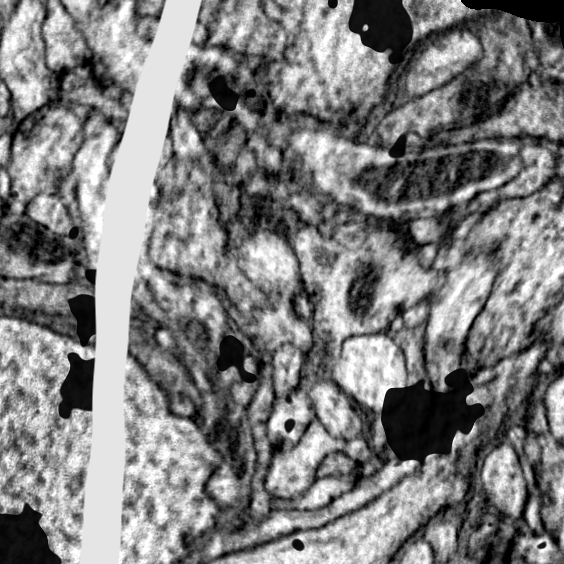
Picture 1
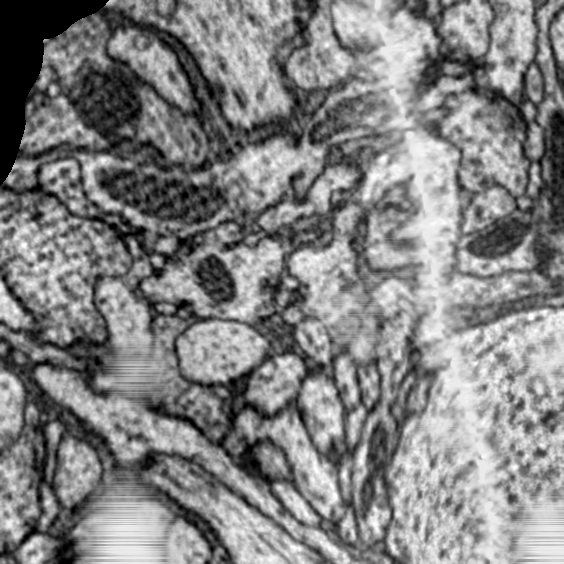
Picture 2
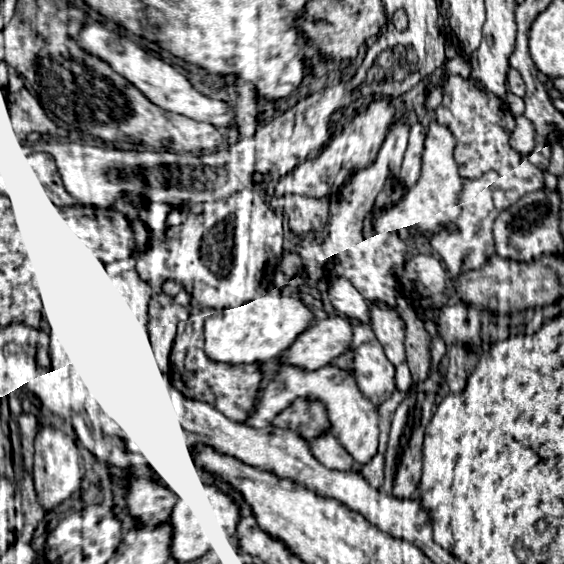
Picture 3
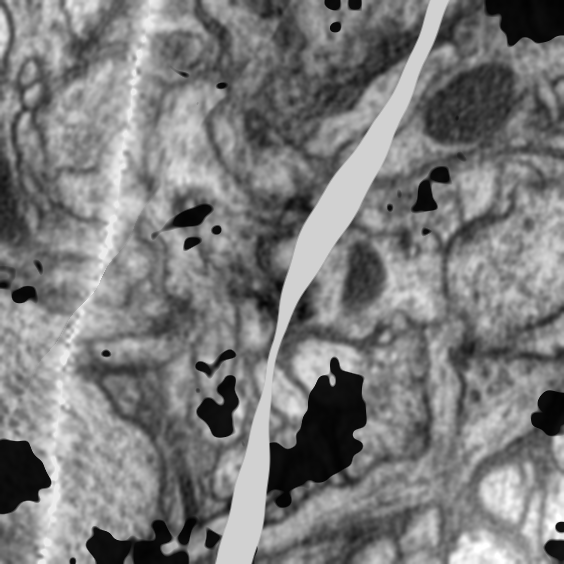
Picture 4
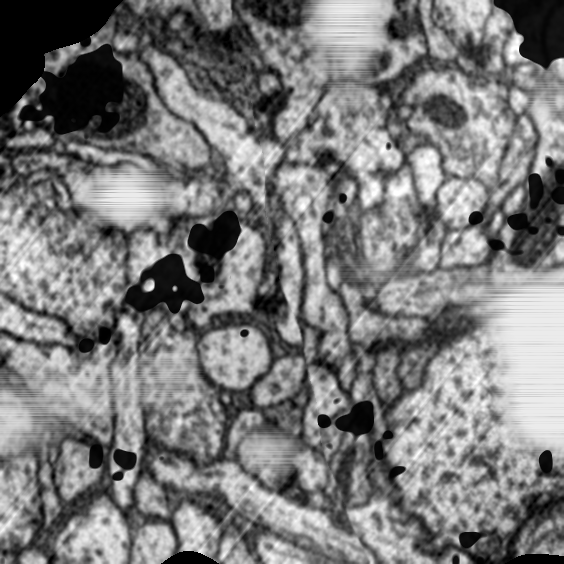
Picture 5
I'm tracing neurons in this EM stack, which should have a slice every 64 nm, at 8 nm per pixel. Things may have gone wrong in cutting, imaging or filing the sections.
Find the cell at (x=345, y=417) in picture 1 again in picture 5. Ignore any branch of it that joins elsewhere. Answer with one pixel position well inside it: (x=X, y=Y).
(x=286, y=377)

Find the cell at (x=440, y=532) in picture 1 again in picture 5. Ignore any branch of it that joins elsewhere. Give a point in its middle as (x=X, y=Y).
(x=151, y=500)

